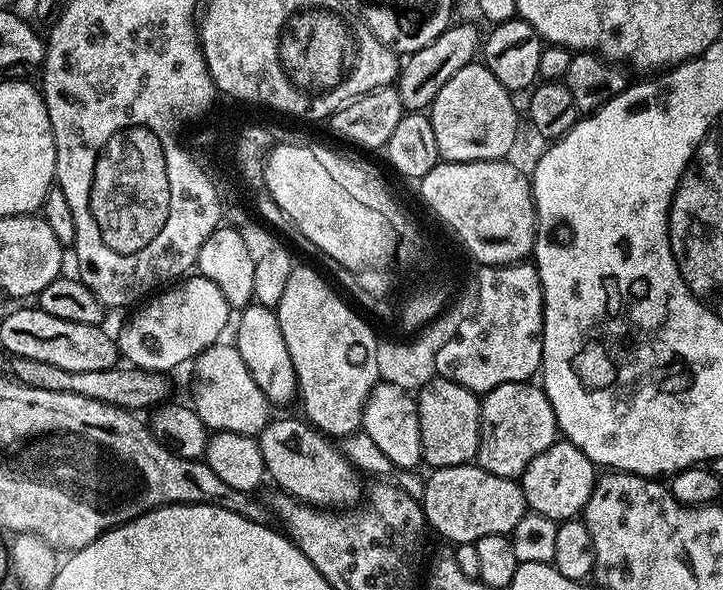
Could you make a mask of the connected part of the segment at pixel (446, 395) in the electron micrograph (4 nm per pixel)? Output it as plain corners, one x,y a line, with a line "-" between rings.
433,378
419,389
415,401
421,461
425,465
428,463
432,470
469,463
475,457
480,441
480,400
477,393
451,378

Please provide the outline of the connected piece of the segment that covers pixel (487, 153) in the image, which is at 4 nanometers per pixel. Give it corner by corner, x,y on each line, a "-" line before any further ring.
483,62
459,68
438,90
430,105
434,138
445,161
465,164
471,160
501,160
515,142
516,118
507,88

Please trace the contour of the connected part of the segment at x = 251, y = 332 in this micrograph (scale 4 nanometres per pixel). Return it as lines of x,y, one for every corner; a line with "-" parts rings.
253,302
243,309
239,316
234,343
238,354
242,354
242,362
246,362
246,370
250,370
258,390
262,390
262,394
272,406
296,400
298,383
294,362
290,362
290,350
286,350
286,338
282,338
282,330
275,311

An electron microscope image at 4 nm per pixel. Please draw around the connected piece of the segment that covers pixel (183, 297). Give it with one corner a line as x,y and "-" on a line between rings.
199,274
192,275
168,286
173,288
158,293
149,304
139,305
141,308
133,314
132,321
124,328
124,333
118,336
119,349
122,351
123,359
129,365
141,370
176,368
188,355
189,357
199,355
208,344
215,343
221,337
220,331
227,326
228,315
230,315
228,303
222,292
218,290
218,286
214,286
214,282

